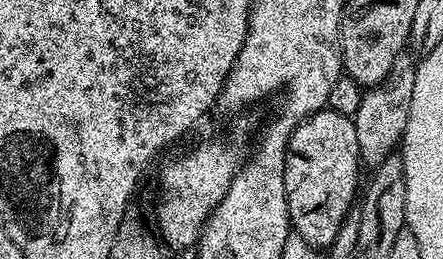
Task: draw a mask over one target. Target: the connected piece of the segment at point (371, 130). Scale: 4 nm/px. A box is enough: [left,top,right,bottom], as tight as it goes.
[352,57,417,168]

